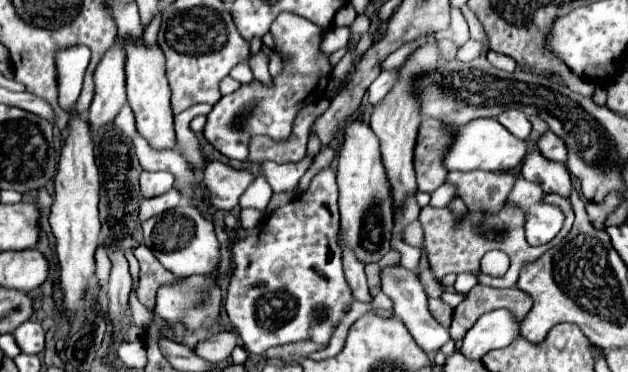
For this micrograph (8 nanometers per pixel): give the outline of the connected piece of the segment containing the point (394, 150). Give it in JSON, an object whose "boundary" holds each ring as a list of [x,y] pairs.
{"boundary":[[[426,44],[426,46],[418,48],[408,58],[408,62],[402,66],[398,84],[392,88],[392,92],[386,96],[386,100],[382,104],[374,106],[374,112],[372,112],[370,128],[374,130],[374,134],[380,140],[380,152],[382,152],[382,162],[384,162],[384,170],[388,176],[388,184],[390,184],[390,196],[392,196],[394,210],[400,210],[404,206],[406,198],[416,196],[416,192],[418,192],[412,156],[414,156],[414,144],[416,144],[416,134],[418,134],[422,116],[420,116],[420,112],[416,112],[416,100],[412,100],[412,76],[416,76],[416,72],[426,72],[428,68],[436,68],[436,64],[440,64],[440,62],[442,60],[440,60],[434,44]]]}

